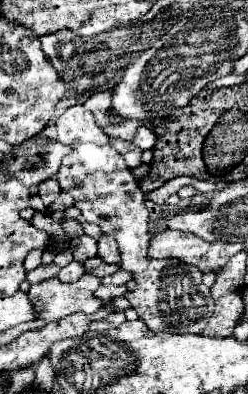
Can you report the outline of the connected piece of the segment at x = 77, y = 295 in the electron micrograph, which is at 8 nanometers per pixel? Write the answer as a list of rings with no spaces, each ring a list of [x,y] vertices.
[[[88,274],[74,284],[62,284],[56,278],[44,280],[34,284],[28,296],[34,304],[38,304],[36,318],[44,318],[46,322],[60,320],[74,312],[94,314],[102,308],[102,300],[96,300],[96,296],[88,290]]]

